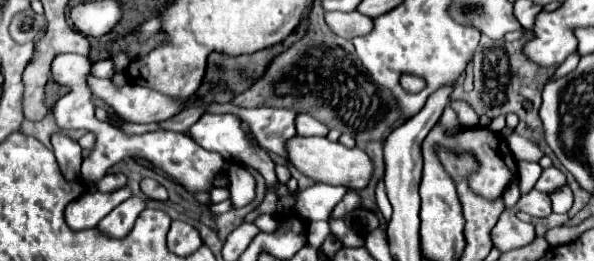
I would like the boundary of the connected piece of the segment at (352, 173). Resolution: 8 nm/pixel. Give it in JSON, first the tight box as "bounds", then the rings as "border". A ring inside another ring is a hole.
{"bounds":[289,136,373,190],"border":[[[295,136],[289,140],[289,162],[293,162],[303,174],[313,178],[315,182],[325,182],[333,186],[345,186],[351,190],[367,188],[373,176],[373,160],[361,148],[347,148],[339,142],[331,142],[327,138],[303,138]]]}

